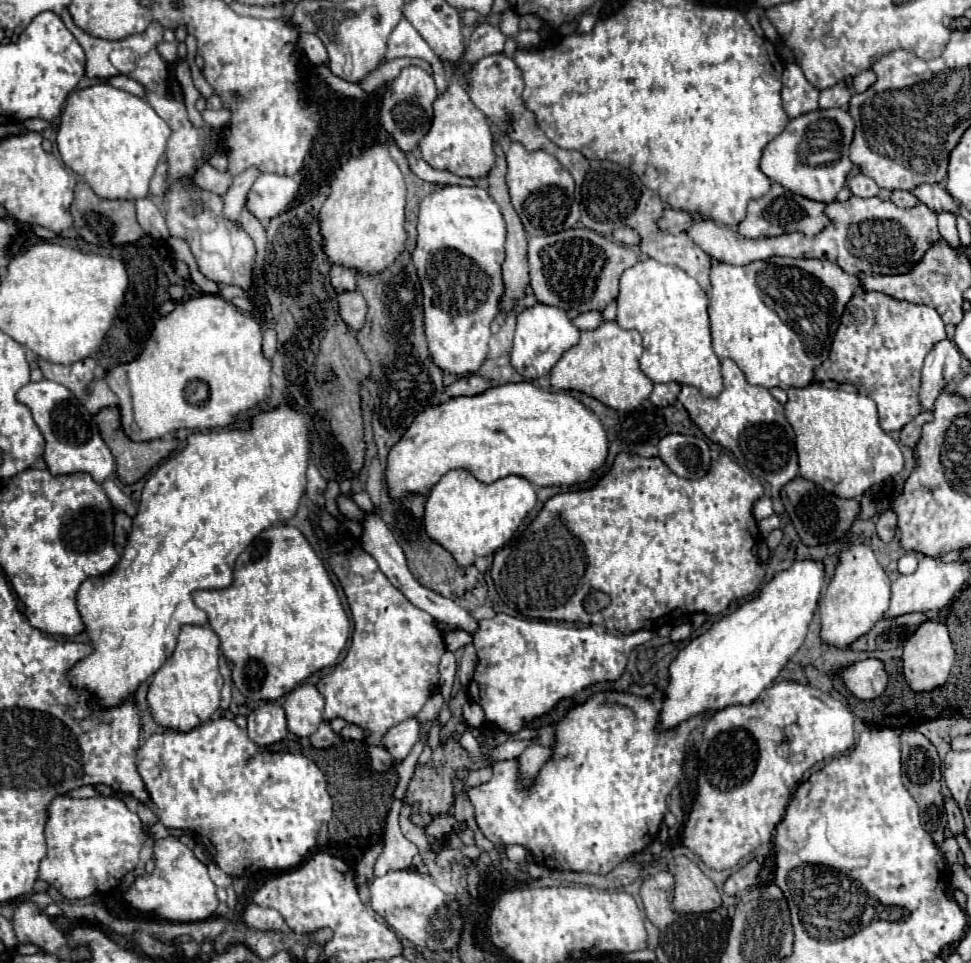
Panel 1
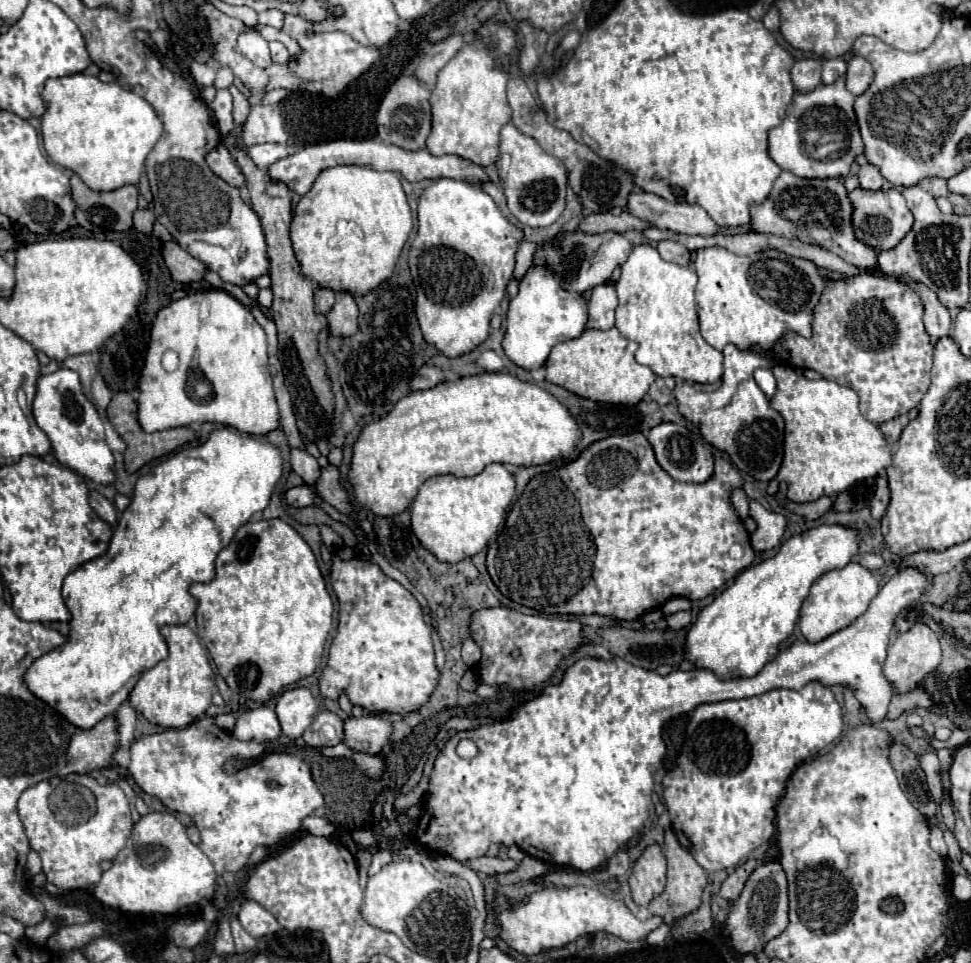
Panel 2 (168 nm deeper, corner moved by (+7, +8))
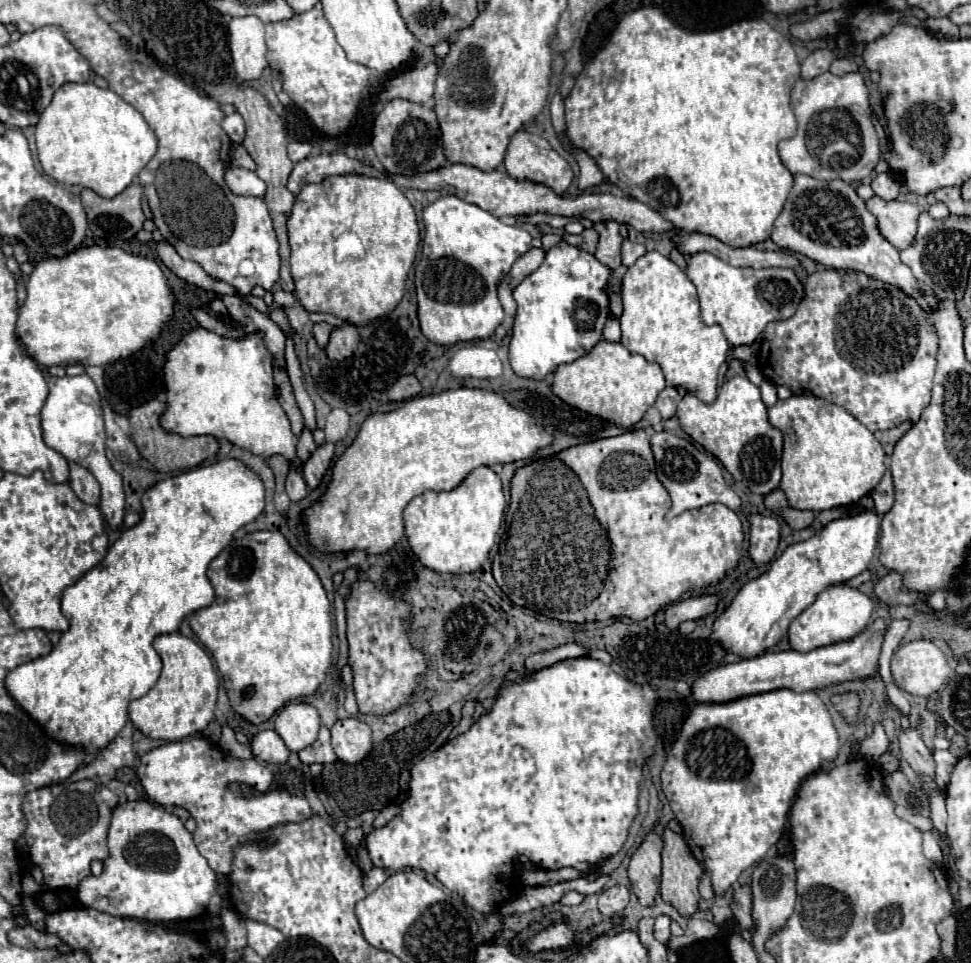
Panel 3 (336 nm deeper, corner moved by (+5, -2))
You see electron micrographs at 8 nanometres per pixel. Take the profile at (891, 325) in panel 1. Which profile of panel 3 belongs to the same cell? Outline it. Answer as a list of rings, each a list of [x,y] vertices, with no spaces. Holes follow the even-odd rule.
[[[823,269],[811,275],[805,275],[801,279],[801,283],[805,285],[805,301],[801,301],[801,305],[797,307],[797,313],[785,321],[771,321],[765,327],[763,333],[763,341],[759,345],[759,353],[757,353],[757,361],[759,361],[759,369],[761,373],[773,383],[773,385],[785,385],[791,389],[793,395],[813,395],[813,397],[821,397],[829,403],[841,405],[845,411],[849,411],[855,419],[859,419],[869,431],[879,431],[879,429],[893,429],[897,425],[901,425],[903,421],[911,421],[917,423],[921,417],[921,411],[925,409],[925,405],[929,405],[931,401],[931,379],[935,373],[935,355],[937,355],[937,331],[933,327],[933,321],[929,319],[929,315],[925,313],[925,309],[921,309],[921,305],[917,305],[917,301],[909,295],[905,295],[901,289],[871,279],[865,273],[857,273],[857,271],[837,271],[837,269]]]

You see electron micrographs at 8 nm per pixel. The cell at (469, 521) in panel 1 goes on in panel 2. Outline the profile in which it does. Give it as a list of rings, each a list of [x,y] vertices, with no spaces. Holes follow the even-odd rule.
[[[501,463],[487,465],[475,477],[437,475],[427,479],[411,505],[411,527],[425,549],[429,549],[439,561],[459,563],[477,555],[487,547],[487,541],[505,523],[507,509],[515,495],[513,473]]]

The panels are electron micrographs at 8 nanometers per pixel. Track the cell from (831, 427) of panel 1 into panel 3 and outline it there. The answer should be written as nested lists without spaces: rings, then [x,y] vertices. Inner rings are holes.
[[[801,395],[801,397],[789,397],[785,401],[777,401],[769,409],[769,423],[783,431],[783,441],[785,441],[783,459],[781,459],[783,479],[779,487],[785,491],[787,501],[793,509],[807,509],[817,513],[817,511],[857,503],[863,495],[871,493],[877,487],[877,483],[881,481],[887,469],[885,451],[881,449],[873,433],[843,407],[829,403],[825,399],[813,395]]]

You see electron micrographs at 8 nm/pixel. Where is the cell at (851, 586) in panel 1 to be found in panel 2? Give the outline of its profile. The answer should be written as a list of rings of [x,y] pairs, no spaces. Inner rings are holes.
[[[857,561],[847,563],[839,571],[825,573],[821,579],[815,581],[807,601],[803,603],[801,617],[799,617],[799,629],[801,629],[803,637],[809,643],[817,643],[817,641],[823,641],[825,637],[849,627],[857,617],[861,617],[867,611],[871,599],[877,593],[879,593],[877,577],[873,575],[873,571],[869,571],[867,567],[863,567]]]

